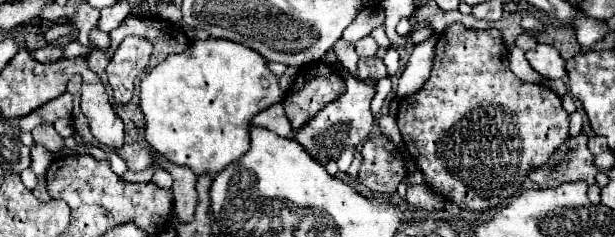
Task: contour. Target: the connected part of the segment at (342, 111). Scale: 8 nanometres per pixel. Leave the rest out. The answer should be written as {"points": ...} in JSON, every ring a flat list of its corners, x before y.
{"points":[[344,71,344,81,346,81,346,93,342,97,338,97,336,101,332,101,330,105,326,105,324,109,320,109,302,129,298,129,294,133,294,139,308,151,308,155,322,163,324,167,330,163,330,161,338,161,340,153,348,147,356,147,358,143,362,143,372,125,374,125,374,115,370,111,370,101,376,93,376,89,368,83,362,83,362,81,356,81,352,75,348,75]]}

